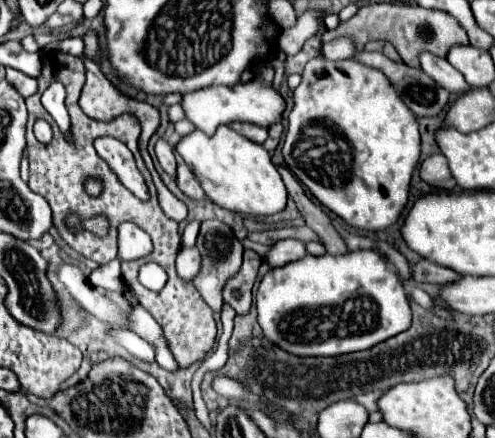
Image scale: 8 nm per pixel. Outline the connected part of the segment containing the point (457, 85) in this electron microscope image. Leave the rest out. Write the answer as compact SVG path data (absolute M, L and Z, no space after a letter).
M423 51L419 55L421 61L421 69L425 73L429 73L429 77L433 77L437 83L441 83L445 89L449 89L451 93L463 93L467 91L467 83L463 79L463 75L443 57L437 57L429 51Z

